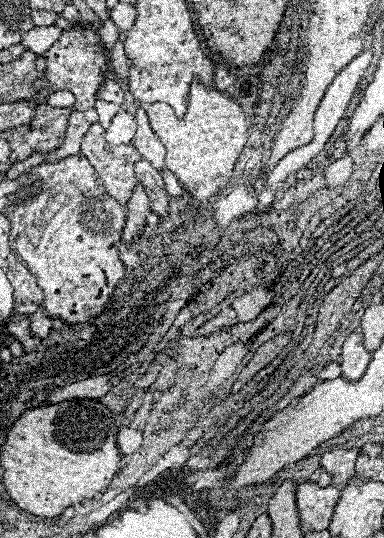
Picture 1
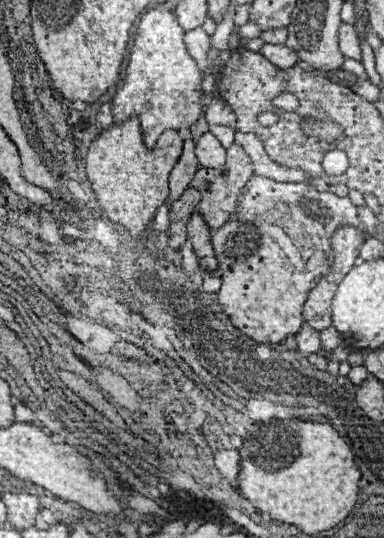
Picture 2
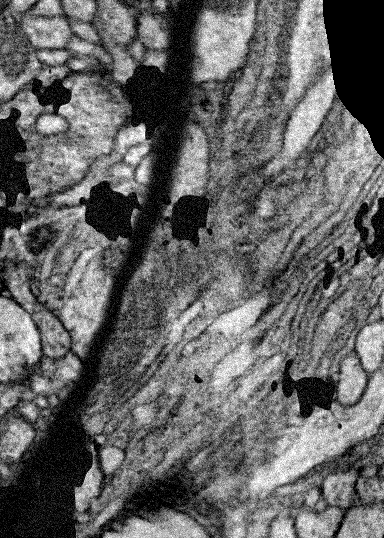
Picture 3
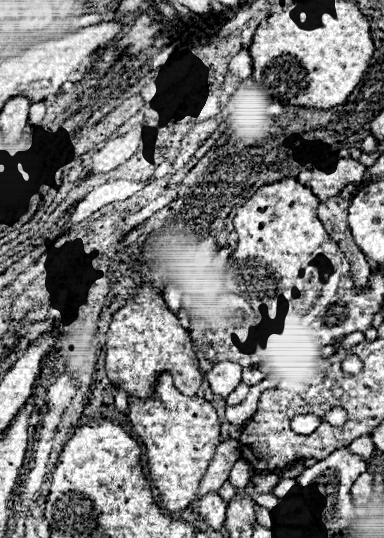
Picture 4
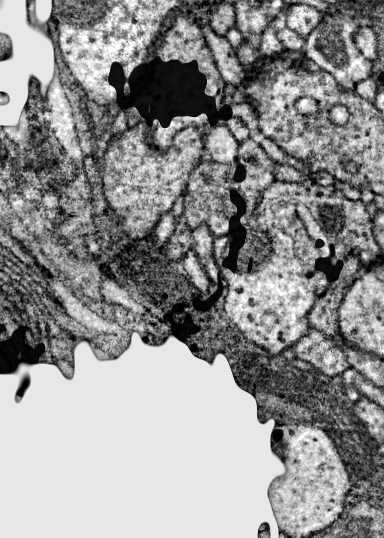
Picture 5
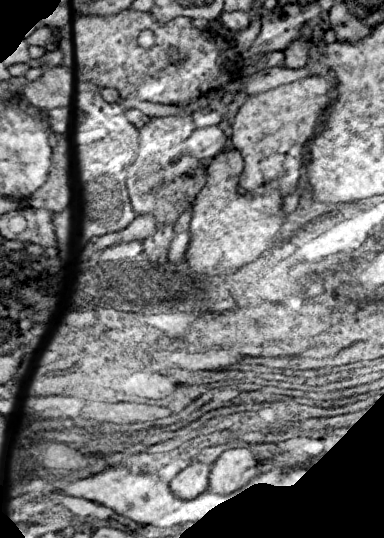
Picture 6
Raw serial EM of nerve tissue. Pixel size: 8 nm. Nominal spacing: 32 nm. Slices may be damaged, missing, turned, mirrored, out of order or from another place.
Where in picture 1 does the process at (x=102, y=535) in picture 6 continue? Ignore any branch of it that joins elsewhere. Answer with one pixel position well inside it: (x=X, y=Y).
(x=339, y=464)

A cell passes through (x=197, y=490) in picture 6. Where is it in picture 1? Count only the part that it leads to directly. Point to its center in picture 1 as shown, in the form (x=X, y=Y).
(x=354, y=359)

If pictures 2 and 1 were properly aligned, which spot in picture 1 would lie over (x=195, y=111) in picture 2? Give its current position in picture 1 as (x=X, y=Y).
(x=132, y=86)

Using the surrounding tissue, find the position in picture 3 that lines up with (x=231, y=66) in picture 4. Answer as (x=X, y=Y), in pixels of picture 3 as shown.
(x=121, y=455)

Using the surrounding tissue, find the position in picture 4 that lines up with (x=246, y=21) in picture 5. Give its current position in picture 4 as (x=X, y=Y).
(x=238, y=504)

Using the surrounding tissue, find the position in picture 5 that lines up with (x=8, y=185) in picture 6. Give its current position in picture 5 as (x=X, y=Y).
(x=360, y=335)

